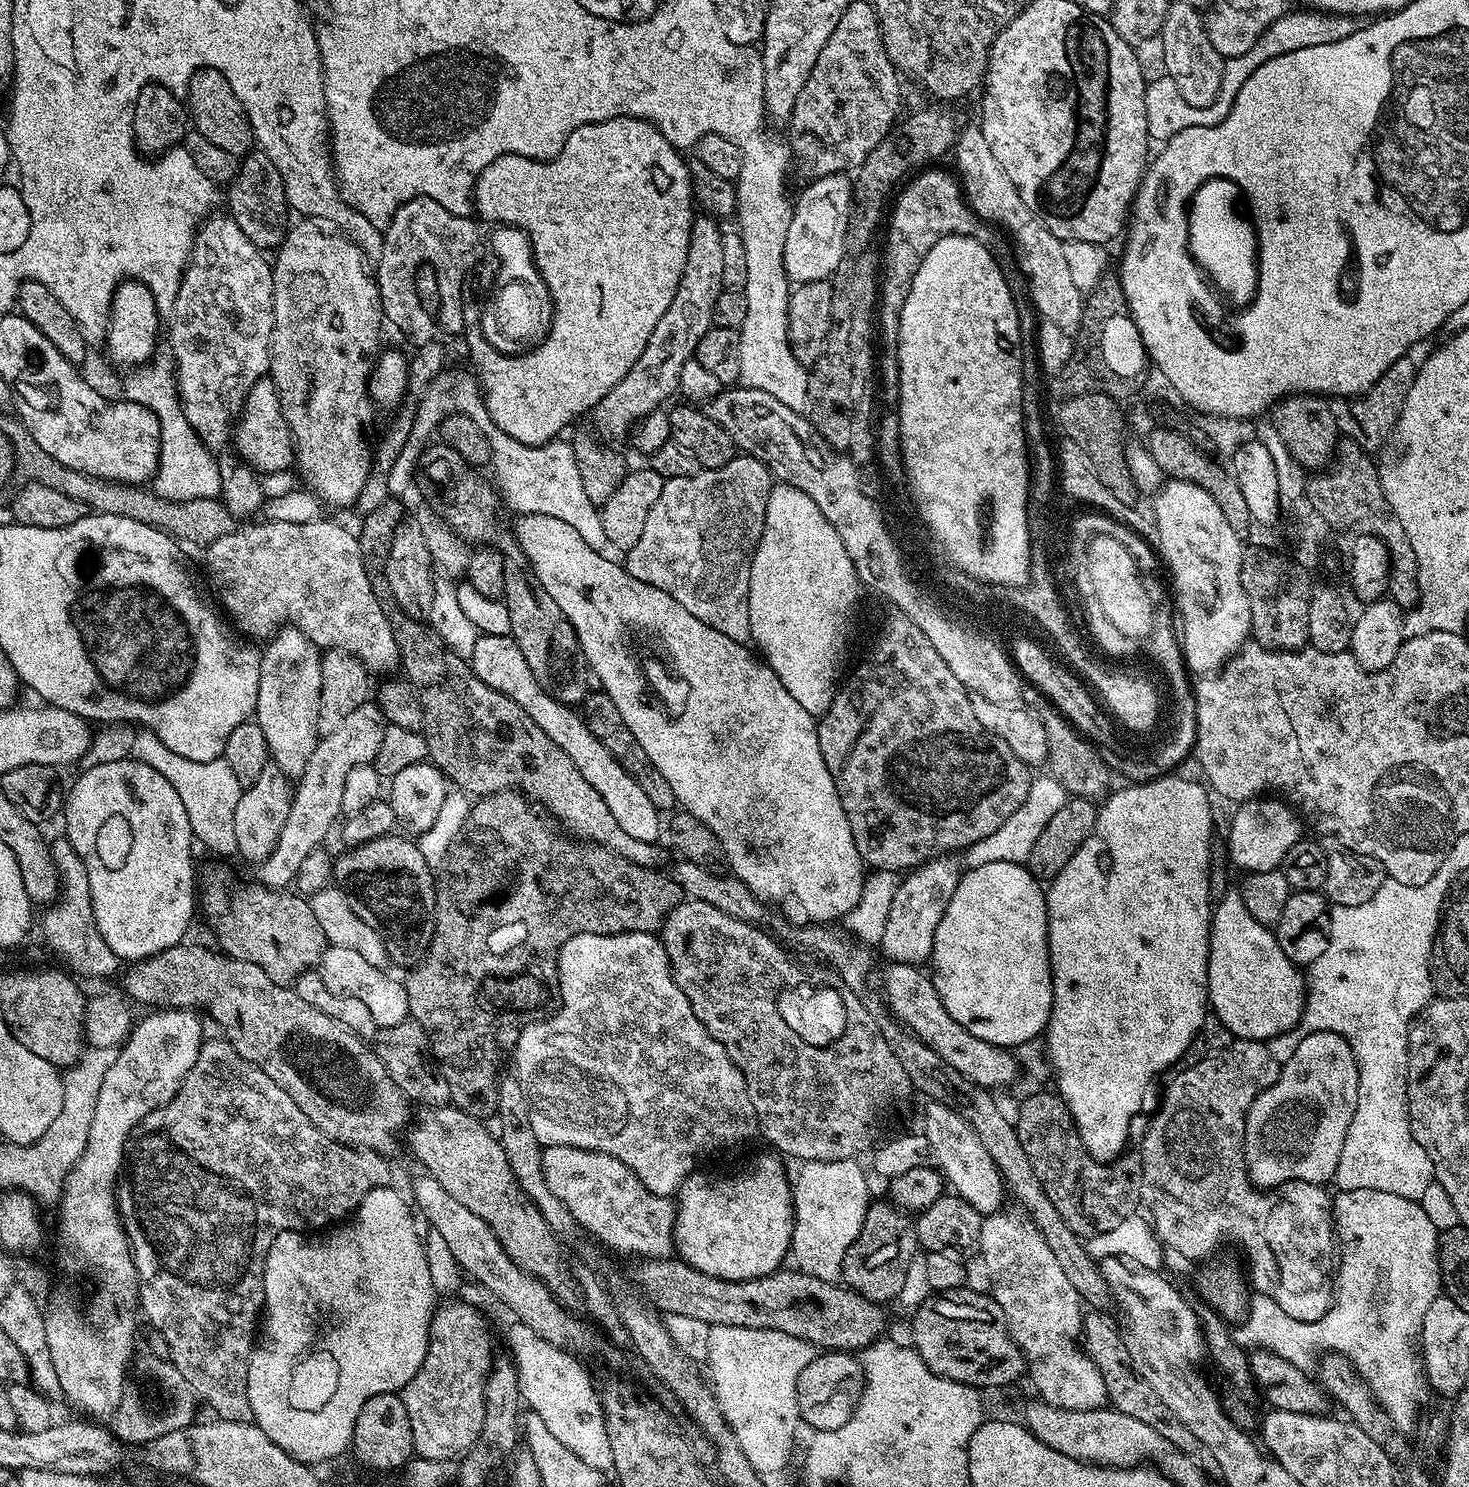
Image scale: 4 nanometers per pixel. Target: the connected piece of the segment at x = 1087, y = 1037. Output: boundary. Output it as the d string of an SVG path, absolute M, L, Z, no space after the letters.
M1163 774L1154 780L1148 780L1144 783L1129 783L1126 787L1117 787L1115 790L1109 791L1099 805L1096 821L1094 822L1094 830L1090 830L1090 838L1086 838L1086 842L1082 842L1082 846L1078 846L1078 854L1074 854L1074 858L1070 858L1070 862L1066 862L1066 866L1062 866L1062 870L1047 885L1046 895L1048 897L1048 953L1050 954L1050 970L1052 971L1052 1013L1048 1019L1046 1029L1046 1055L1050 1065L1051 1075L1056 1080L1055 1091L1064 1100L1069 1112L1072 1115L1072 1121L1076 1127L1076 1133L1082 1138L1082 1142L1086 1146L1086 1150L1090 1155L1101 1162L1111 1162L1125 1151L1124 1143L1130 1140L1132 1131L1132 1119L1141 1115L1144 1104L1144 1095L1148 1092L1148 1083L1155 1078L1159 1072L1167 1070L1171 1064L1180 1064L1184 1059L1184 1052L1190 1047L1192 1040L1196 1036L1196 1032L1202 1026L1204 1019L1209 1015L1210 1005L1208 1003L1208 928L1212 924L1212 910L1214 907L1214 898L1211 891L1210 877L1214 867L1212 861L1212 804L1208 801L1210 792L1207 787L1199 779L1187 780L1184 776L1174 776L1176 774Z

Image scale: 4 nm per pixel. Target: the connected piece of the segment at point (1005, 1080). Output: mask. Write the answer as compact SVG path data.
M885 963L884 973L879 973L878 988L884 997L888 1011L913 1032L930 1050L936 1051L958 1074L970 1078L978 1086L989 1090L1004 1088L1007 1084L1015 1085L1021 1073L1015 1055L1007 1048L999 1048L990 1042L982 1042L982 1038L974 1038L966 1026L958 1026L954 1018L942 1006L942 998L938 998L938 990L934 990L931 975L923 967L915 964Z

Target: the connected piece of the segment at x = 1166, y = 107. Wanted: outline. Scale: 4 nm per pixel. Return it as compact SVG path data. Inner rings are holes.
M1315 10L1303 11L1287 11L1270 26L1266 26L1262 38L1258 38L1258 42L1254 42L1254 46L1250 46L1246 54L1229 56L1225 59L1222 86L1218 90L1216 100L1210 102L1210 106L1205 108L1190 106L1190 102L1186 102L1186 98L1178 94L1178 86L1174 86L1174 82L1167 74L1157 80L1147 81L1144 93L1146 94L1146 126L1149 137L1153 141L1166 142L1182 130L1190 130L1194 126L1209 128L1222 122L1222 118L1230 114L1230 106L1234 106L1234 98L1238 98L1238 90L1242 90L1246 78L1250 78L1250 74L1254 74L1254 70L1262 66L1262 62L1270 62L1270 58L1290 54L1290 50L1306 50L1306 46L1326 46L1329 42L1342 42L1342 38L1350 38L1350 34L1354 34L1362 26L1361 17L1358 16L1347 16L1337 12L1323 14Z

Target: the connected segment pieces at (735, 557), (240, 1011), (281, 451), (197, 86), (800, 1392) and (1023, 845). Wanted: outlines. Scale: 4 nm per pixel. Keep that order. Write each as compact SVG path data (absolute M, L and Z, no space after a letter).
M736 454L717 468L705 468L690 478L665 480L658 502L650 506L642 536L623 557L624 567L638 582L652 584L674 598L678 606L686 606L686 610L706 622L706 626L714 626L714 630L722 630L726 638L747 645L752 638L748 613L750 566L764 529L766 502L773 483L772 473L761 460L743 454Z
M181 942L175 944L174 946L170 946L166 950L162 950L158 954L154 954L150 957L149 960L137 960L135 962L129 963L127 965L126 971L123 973L124 976L124 989L122 989L123 995L127 997L129 1001L135 1002L137 1000L140 1004L152 1004L148 1005L151 1006L153 1009L156 1010L201 1010L200 1008L205 1008L206 1011L212 1015L212 1020L214 1023L217 1024L218 1027L221 1028L223 1039L228 1041L230 1046L234 1046L234 1050L238 1050L238 1054L242 1054L242 1058L246 1058L246 1062L250 1062L254 1066L258 1066L258 1070L262 1070L262 1074L266 1074L270 1078L274 1078L274 1082L278 1082L278 1086L282 1086L282 1090L286 1090L286 1094L290 1094L290 1098L294 1098L294 1102L298 1105L298 1110L302 1110L302 1114L306 1114L306 1118L310 1118L310 1122L314 1122L314 1126L318 1126L318 1130L322 1130L322 1134L326 1134L330 1138L334 1138L340 1144L346 1144L350 1148L354 1149L361 1149L361 1148L368 1148L372 1152L378 1152L381 1154L389 1154L388 1152L392 1152L396 1148L396 1135L400 1132L400 1127L403 1126L404 1123L407 1125L409 1123L408 1120L408 1107L410 1107L410 1101L408 1097L402 1094L402 1090L398 1090L398 1086L394 1086L394 1078L390 1078L390 1074L386 1074L386 1066L382 1066L382 1062L376 1057L375 1051L371 1047L368 1048L363 1039L359 1036L353 1035L348 1028L344 1028L340 1025L337 1020L334 1018L330 1018L330 1014L322 1014L322 1010L318 1010L314 1006L310 1006L310 1002L302 1002L302 998L298 998L298 994L296 993L295 987L289 986L287 984L279 984L278 982L274 982L274 978L269 978L266 974L266 970L262 970L262 966L254 966L254 962L242 962L241 960L235 960L232 956L226 956L223 952L217 950L215 947L212 948L203 948L200 944L188 944L189 942Z
M260 377L258 382L248 391L247 398L235 421L232 431L232 444L236 446L237 452L248 466L258 472L271 472L273 468L278 471L291 469L295 461L295 444L292 441L292 432L289 424L282 414L281 402L278 398L277 388L274 386L271 377Z
M200 68L193 74L188 83L186 107L191 127L202 134L206 142L214 142L218 150L226 150L226 154L233 158L243 158L253 151L252 127L244 113L242 102L238 102L234 90L230 90L230 82L226 82L226 78L222 78L218 70Z
M824 1350L813 1355L802 1374L798 1374L796 1397L801 1421L817 1432L838 1430L838 1426L846 1426L846 1422L850 1422L850 1418L856 1413L856 1407L860 1405L863 1389L864 1375L859 1359L853 1353Z
M1051 774L1037 775L1030 786L1030 794L1026 794L1026 802L994 830L994 834L989 834L982 838L982 842L973 844L962 856L962 864L965 869L986 866L986 862L1014 862L1024 864L1030 858L1030 850L1034 850L1034 842L1038 842L1038 837L1042 835L1042 829L1050 823L1050 818L1054 818L1054 813L1069 800L1066 789L1062 782L1055 780Z

